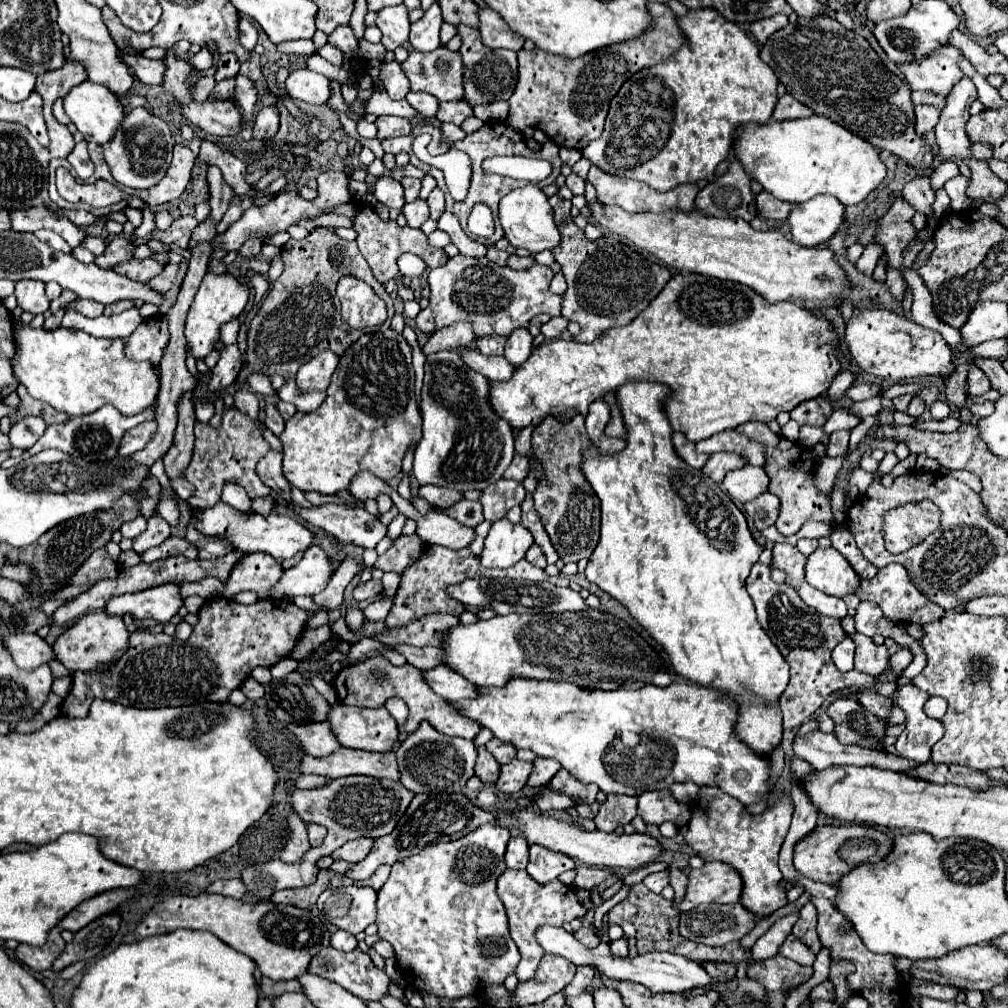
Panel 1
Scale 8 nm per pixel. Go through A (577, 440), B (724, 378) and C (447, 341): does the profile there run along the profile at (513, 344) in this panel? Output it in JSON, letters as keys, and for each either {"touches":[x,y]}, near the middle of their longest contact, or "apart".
{"A":"apart","B":{"touches":[525,360]},"C":"apart"}

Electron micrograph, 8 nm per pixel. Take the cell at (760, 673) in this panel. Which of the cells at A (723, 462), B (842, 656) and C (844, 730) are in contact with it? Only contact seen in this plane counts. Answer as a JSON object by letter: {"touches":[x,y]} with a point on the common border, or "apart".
{"A":{"touches":[709,477]},"B":"apart","C":"apart"}

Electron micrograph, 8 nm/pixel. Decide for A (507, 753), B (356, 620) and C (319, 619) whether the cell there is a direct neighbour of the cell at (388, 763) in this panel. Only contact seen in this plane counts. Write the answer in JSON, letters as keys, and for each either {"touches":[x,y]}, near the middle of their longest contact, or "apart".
{"A":"apart","B":"apart","C":"apart"}

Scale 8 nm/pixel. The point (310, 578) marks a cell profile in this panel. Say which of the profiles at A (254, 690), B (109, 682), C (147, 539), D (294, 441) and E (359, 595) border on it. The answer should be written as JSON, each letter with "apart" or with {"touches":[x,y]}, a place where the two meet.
{"A":"apart","B":{"touches":[277,598]},"C":"apart","D":"apart","E":"apart"}

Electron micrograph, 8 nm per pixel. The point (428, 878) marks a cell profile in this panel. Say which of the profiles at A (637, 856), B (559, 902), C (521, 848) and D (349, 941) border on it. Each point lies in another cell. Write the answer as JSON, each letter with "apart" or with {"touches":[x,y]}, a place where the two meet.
{"A":{"touches":[501,826]},"B":{"touches":[507,920]},"C":{"touches":[505,852]},"D":"apart"}

